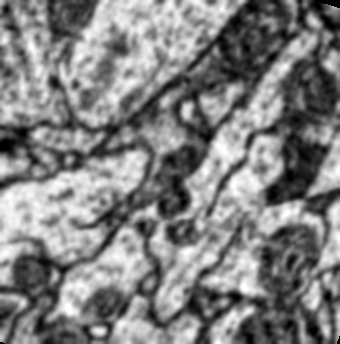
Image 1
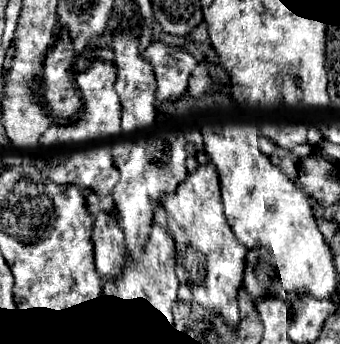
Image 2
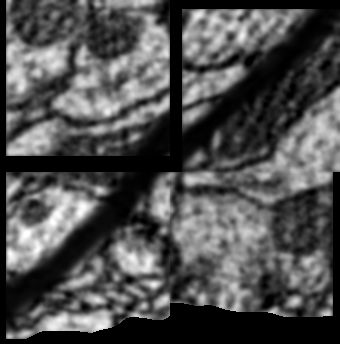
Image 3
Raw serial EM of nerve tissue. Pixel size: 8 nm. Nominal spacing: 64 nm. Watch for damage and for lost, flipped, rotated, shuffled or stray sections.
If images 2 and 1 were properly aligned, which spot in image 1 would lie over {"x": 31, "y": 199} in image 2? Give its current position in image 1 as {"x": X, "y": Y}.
{"x": 275, "y": 323}

